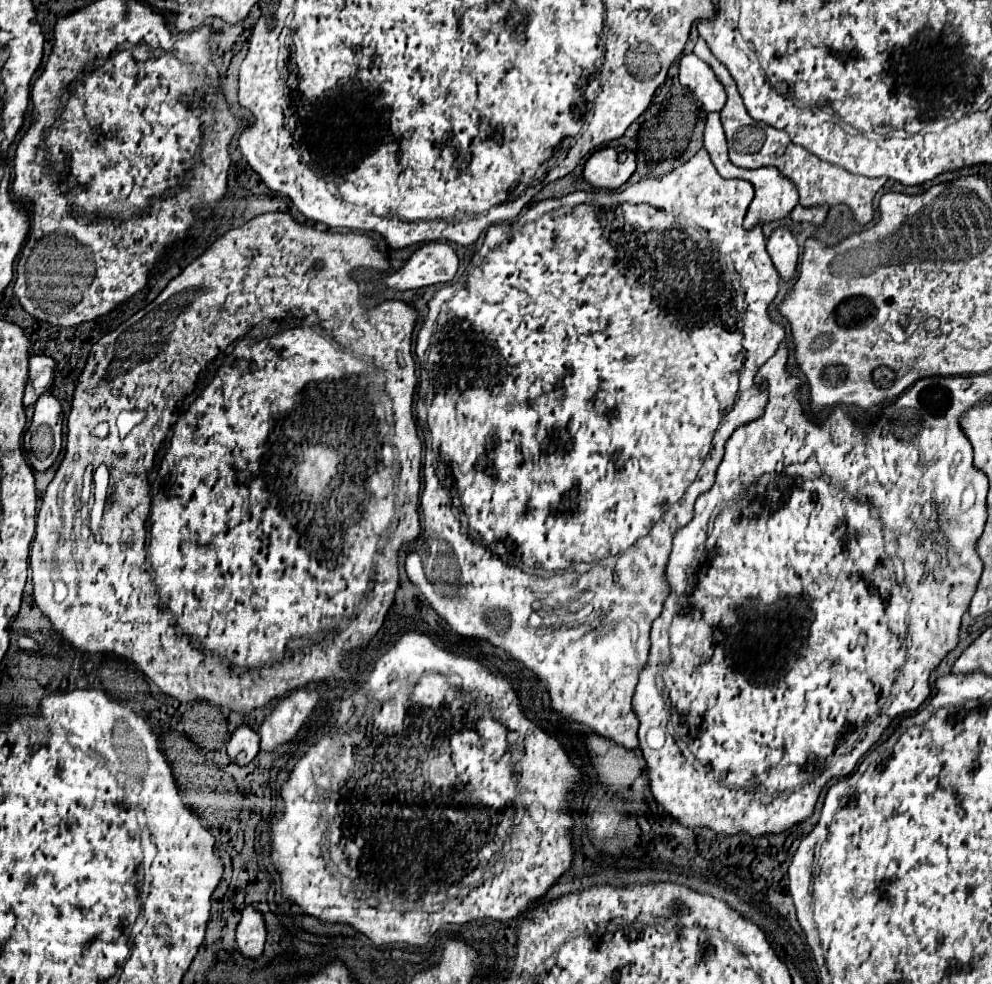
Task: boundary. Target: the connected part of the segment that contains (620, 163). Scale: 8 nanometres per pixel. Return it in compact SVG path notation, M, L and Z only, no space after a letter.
M604 147L590 155L584 165L584 179L594 187L618 189L636 169L636 155L626 147Z

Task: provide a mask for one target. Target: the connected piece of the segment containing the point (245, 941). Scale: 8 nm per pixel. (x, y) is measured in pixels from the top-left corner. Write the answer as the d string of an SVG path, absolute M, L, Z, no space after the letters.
M246 907L242 911L242 919L236 927L236 945L234 949L248 959L256 959L262 955L262 947L266 941L266 929L264 929L264 921L262 915L252 909Z

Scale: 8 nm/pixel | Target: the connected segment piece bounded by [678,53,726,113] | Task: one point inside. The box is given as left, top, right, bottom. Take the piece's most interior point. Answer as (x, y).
(694, 74)

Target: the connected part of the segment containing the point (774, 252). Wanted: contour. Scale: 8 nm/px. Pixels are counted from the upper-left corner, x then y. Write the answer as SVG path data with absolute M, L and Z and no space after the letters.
M778 227L772 233L772 237L768 239L768 253L772 257L772 263L778 271L778 275L784 281L794 279L796 263L798 263L798 243L788 229Z

